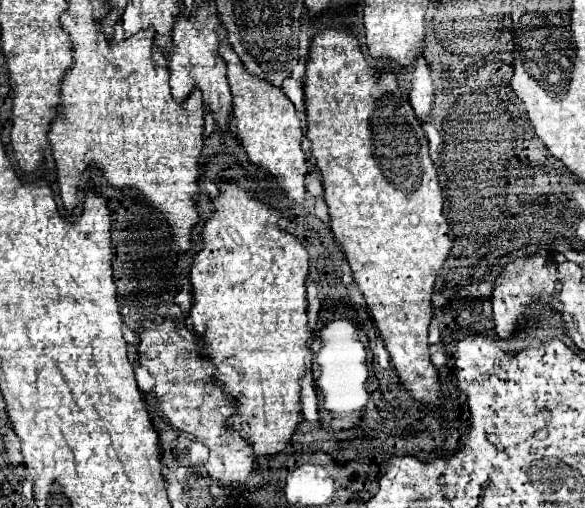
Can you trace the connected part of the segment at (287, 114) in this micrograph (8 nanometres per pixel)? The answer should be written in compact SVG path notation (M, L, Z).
M219 22L219 52L227 62L227 80L233 94L233 114L237 120L237 136L241 138L247 156L253 164L267 168L273 176L279 178L279 186L287 192L287 196L295 202L303 202L305 196L305 174L307 162L301 150L301 120L295 114L293 102L285 96L283 88L267 82L265 78L253 76L235 56L233 48L227 44L225 26Z

